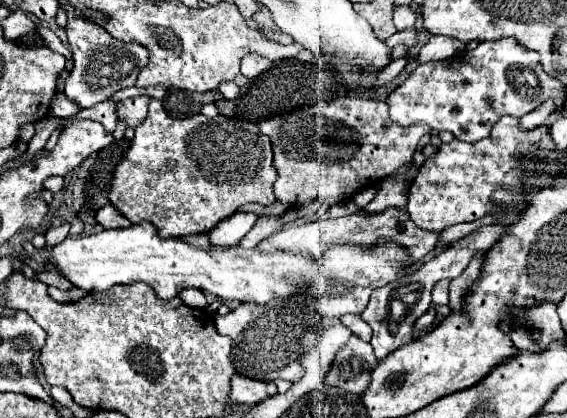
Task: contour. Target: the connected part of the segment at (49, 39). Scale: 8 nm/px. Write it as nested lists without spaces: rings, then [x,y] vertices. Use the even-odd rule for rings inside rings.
[[[36,26],[36,30],[38,30],[38,34],[44,38],[44,44],[50,48],[50,50],[54,50],[54,52],[60,52],[64,58],[72,58],[72,52],[70,52],[70,48],[68,46],[64,46],[62,42],[60,42],[60,38],[52,32],[52,30],[48,30],[48,28],[44,28],[44,26]]]

